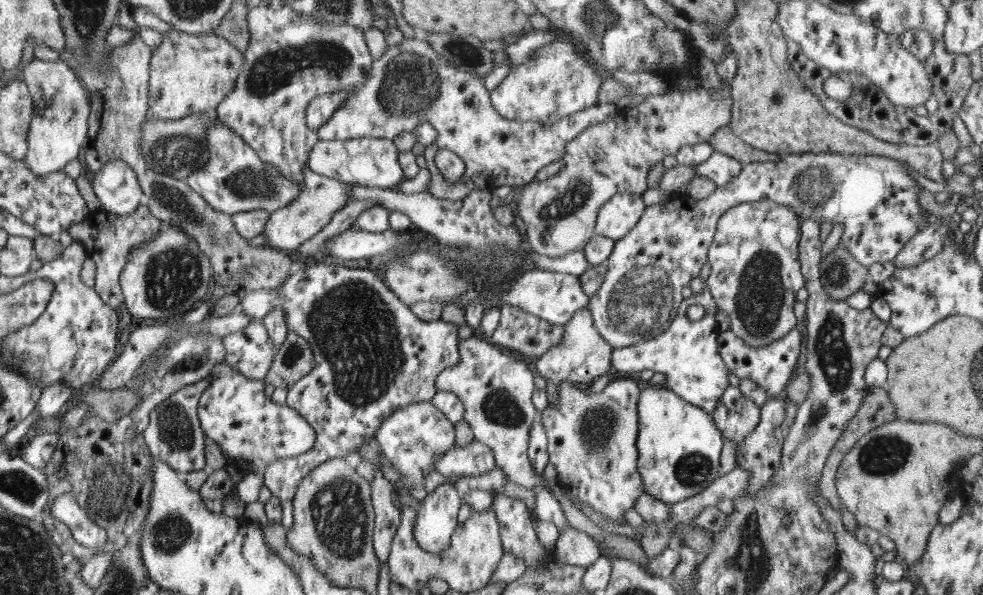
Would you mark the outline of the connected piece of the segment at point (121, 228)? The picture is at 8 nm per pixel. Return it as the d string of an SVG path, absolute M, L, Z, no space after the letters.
M145 202L133 212L132 215L112 216L104 209L100 208L89 213L78 223L72 223L68 227L68 232L74 241L85 245L88 256L96 264L96 280L94 288L102 300L110 308L118 308L124 301L124 293L121 290L121 272L125 270L125 264L129 262L130 251L138 244L144 244L158 236L158 232L164 227L161 220L150 212L149 205Z

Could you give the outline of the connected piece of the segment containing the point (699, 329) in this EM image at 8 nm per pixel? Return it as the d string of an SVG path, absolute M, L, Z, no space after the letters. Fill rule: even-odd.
M706 286L703 292L686 298L678 308L678 316L669 330L655 336L654 340L643 341L642 344L615 348L611 357L611 364L617 371L624 373L651 370L664 374L666 382L664 388L682 397L689 404L704 409L707 413L717 409L720 398L729 388L729 369L723 362L718 350L719 324L716 322L716 301ZM692 304L700 304L706 313L701 320L690 320L686 315Z

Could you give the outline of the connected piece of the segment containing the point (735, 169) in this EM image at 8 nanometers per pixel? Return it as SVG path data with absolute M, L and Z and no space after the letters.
M717 147L709 159L694 169L696 169L696 175L709 177L716 186L722 186L736 178L740 174L742 166L744 165L738 160L721 154Z

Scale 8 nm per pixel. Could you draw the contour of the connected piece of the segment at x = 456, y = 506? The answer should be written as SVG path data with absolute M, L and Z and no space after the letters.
M444 482L432 490L417 508L417 543L426 551L442 553L450 547L459 522L462 496L454 483Z

